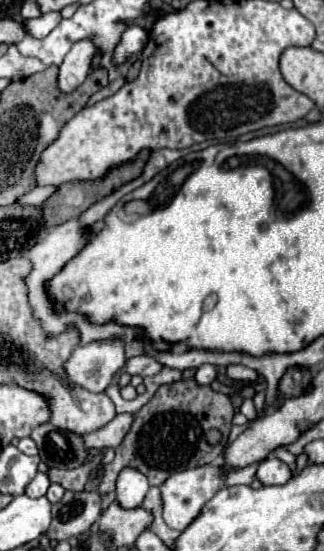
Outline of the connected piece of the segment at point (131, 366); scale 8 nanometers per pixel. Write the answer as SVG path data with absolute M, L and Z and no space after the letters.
M141 354L141 356L135 356L135 358L129 358L127 360L127 366L123 368L125 372L129 374L139 374L139 376L153 376L153 374L159 374L163 368L161 362L157 362L153 356L147 356L147 354Z

